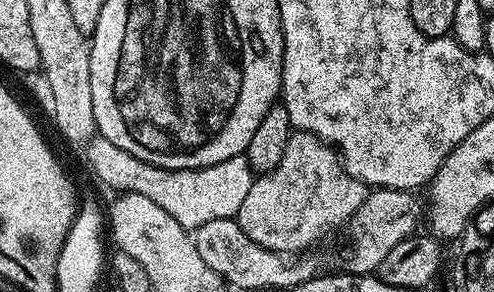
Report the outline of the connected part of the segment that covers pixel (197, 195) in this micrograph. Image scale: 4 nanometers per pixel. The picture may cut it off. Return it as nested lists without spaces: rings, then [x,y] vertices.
[[[100,134],[89,141],[87,151],[94,174],[107,187],[114,188],[114,193],[134,192],[151,198],[155,206],[167,210],[186,230],[196,230],[206,222],[215,222],[215,218],[234,219],[255,179],[253,168],[243,154],[206,168],[160,168],[127,154],[127,150],[119,150],[115,142],[107,142]]]

